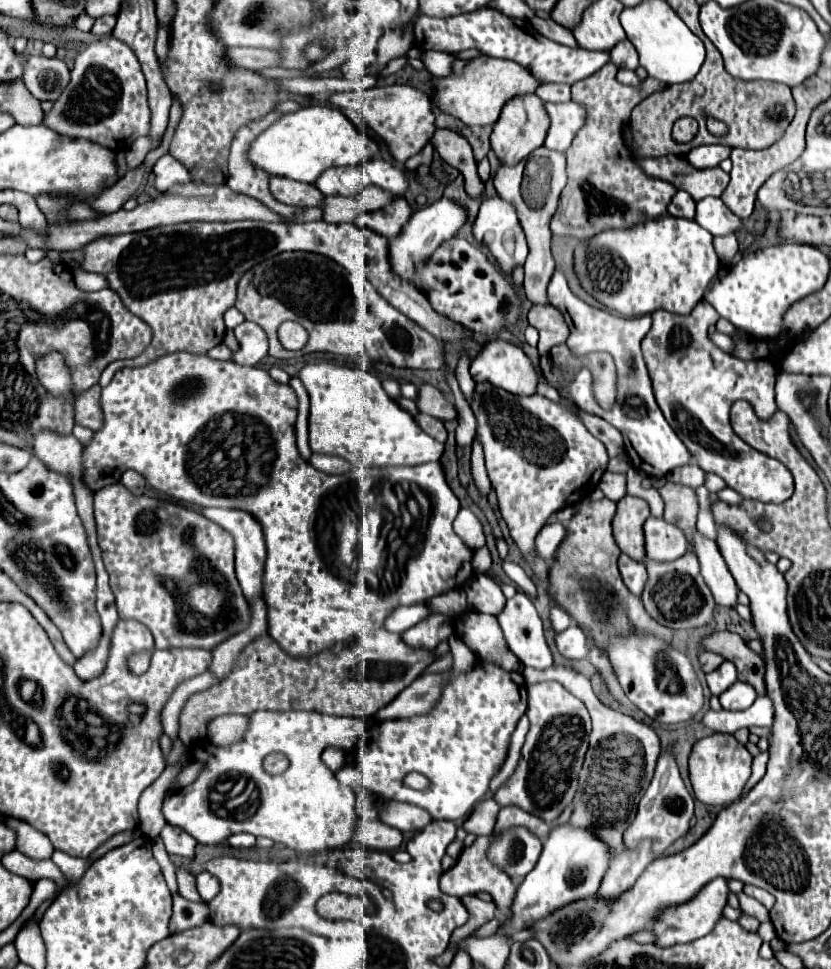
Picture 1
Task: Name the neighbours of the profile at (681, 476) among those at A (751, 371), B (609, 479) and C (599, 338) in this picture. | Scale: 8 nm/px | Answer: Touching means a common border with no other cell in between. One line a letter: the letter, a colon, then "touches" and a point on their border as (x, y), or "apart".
A: touches (699, 466)
B: apart
C: touches (678, 467)

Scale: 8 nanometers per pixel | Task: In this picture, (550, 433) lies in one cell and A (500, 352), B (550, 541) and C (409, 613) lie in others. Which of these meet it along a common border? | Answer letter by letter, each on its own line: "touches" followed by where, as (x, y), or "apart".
A: touches (504, 389)
B: touches (534, 547)
C: apart

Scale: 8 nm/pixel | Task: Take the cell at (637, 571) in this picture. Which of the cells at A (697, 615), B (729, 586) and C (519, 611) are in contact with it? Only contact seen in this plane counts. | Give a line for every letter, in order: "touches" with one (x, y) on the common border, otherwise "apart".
A: touches (646, 579)
B: apart
C: apart

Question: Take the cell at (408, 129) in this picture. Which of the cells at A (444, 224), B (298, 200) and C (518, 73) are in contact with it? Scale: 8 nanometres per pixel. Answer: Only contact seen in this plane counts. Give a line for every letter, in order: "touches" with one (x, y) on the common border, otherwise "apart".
A: apart
B: apart
C: touches (431, 100)

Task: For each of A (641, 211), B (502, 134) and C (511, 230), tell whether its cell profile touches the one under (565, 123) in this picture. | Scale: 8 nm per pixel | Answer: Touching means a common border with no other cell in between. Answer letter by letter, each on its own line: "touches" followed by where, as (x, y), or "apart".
A: touches (582, 125)
B: touches (548, 122)
C: apart

